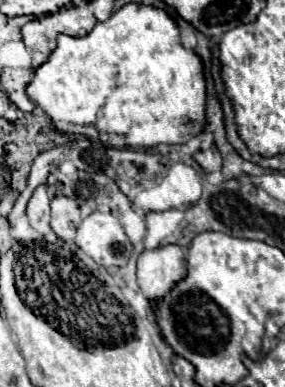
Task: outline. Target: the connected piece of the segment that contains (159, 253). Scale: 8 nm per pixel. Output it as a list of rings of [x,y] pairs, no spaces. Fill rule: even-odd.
[[[165,245],[143,251],[137,261],[137,283],[149,301],[147,319],[157,321],[157,303],[187,275],[187,261],[179,245]]]

